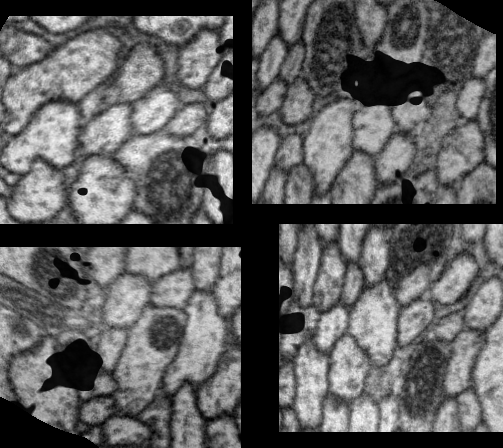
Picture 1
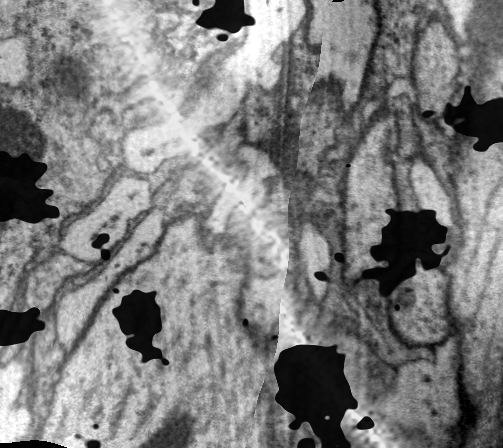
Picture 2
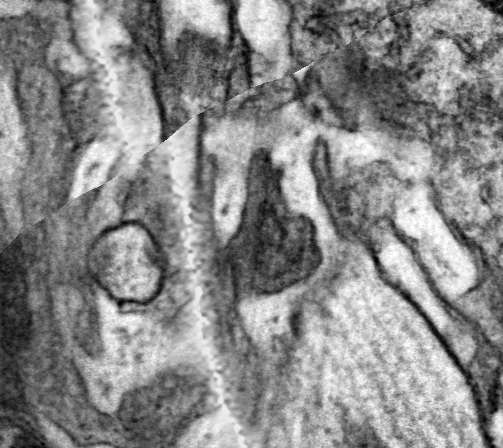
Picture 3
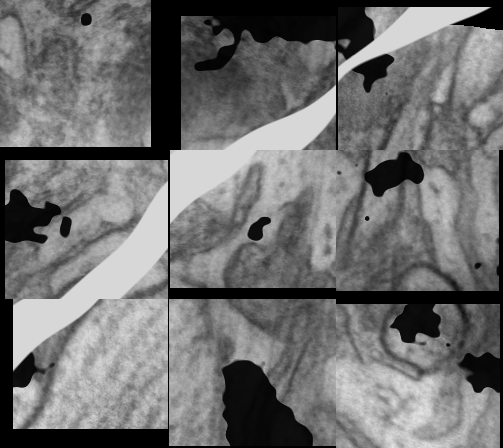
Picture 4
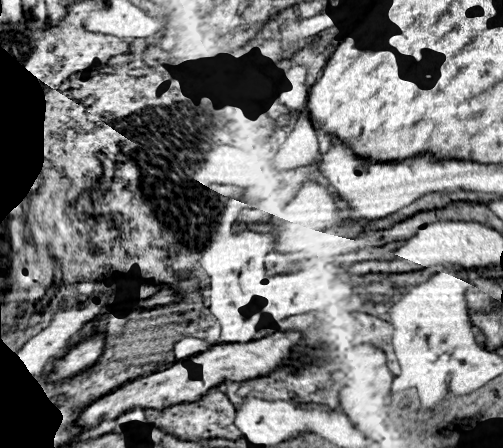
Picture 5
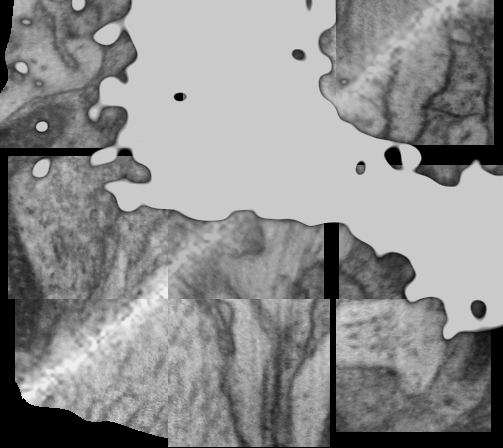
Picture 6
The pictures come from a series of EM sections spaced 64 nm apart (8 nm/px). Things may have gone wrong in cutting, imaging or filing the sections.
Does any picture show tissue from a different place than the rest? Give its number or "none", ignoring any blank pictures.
1

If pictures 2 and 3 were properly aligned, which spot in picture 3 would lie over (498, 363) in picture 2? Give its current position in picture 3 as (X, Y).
(56, 310)

